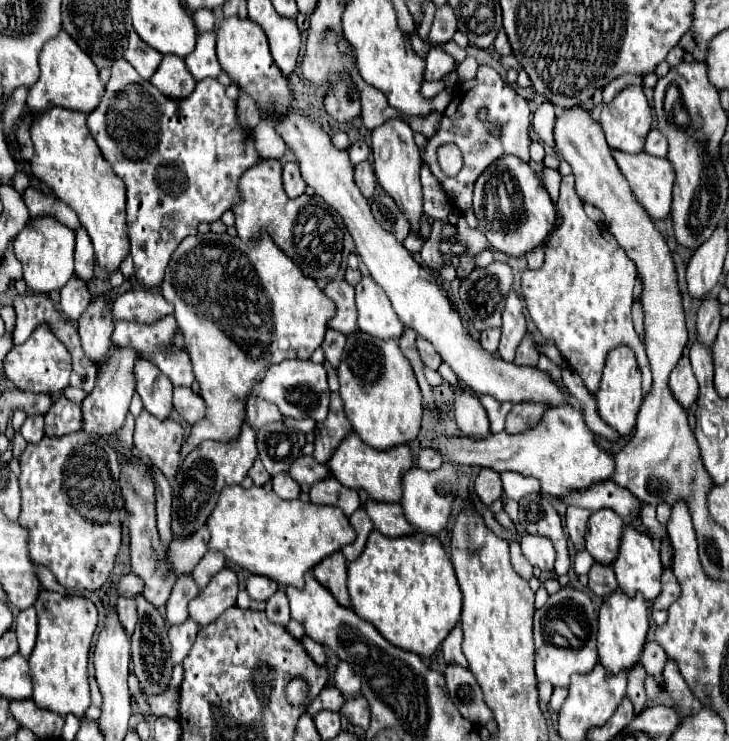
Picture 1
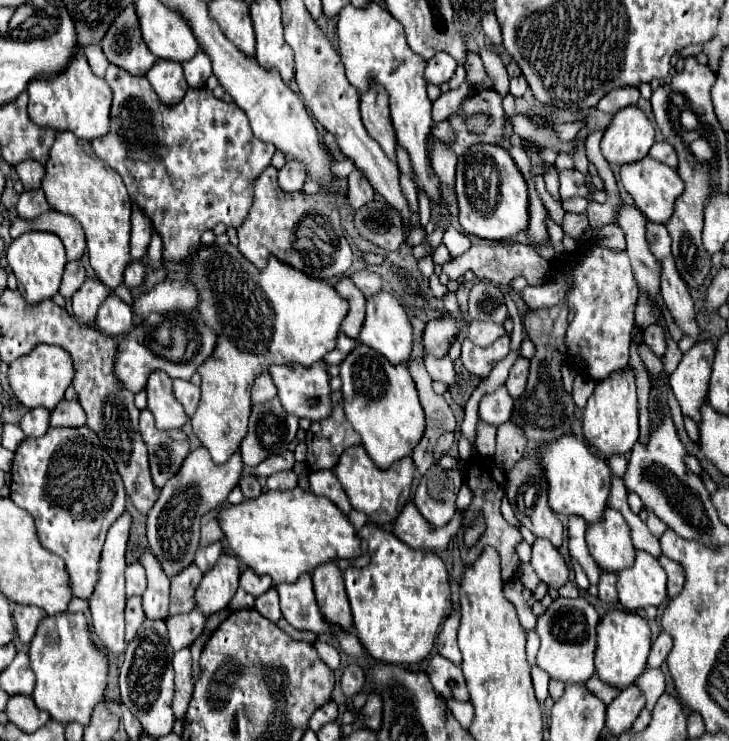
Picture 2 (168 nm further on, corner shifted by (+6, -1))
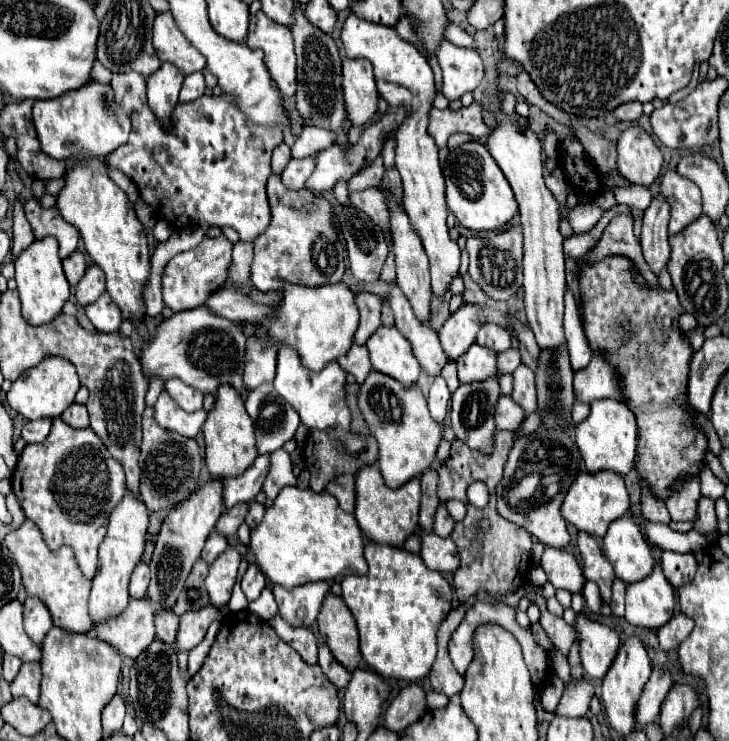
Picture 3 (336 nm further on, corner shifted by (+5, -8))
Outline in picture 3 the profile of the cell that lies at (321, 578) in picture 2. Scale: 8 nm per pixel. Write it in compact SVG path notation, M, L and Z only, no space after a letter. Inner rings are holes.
M332 593L326 595L316 623L320 637L326 641L338 663L342 663L348 671L354 671L360 665L358 629L344 601Z

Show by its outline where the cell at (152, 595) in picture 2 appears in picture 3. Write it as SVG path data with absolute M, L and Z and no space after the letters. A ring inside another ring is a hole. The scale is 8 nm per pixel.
M160 609L156 613L156 637L164 643L174 643L178 633L178 615L174 615L172 611Z

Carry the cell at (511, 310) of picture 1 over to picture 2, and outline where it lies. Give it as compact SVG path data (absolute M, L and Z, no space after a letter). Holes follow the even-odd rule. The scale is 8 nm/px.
M503 334L495 344L487 346L487 348L475 346L471 340L463 340L461 360L469 372L485 378L493 370L493 366L509 354L509 348L511 348L509 334Z

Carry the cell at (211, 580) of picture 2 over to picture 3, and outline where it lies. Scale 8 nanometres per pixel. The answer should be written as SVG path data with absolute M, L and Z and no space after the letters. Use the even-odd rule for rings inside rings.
M228 547L218 559L210 565L210 573L206 577L206 589L210 595L212 605L226 605L232 595L232 587L238 579L240 567L240 553Z

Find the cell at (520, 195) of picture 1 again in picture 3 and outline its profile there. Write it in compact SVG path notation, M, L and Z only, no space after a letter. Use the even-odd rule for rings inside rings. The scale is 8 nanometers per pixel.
M468 141L456 149L450 149L444 163L444 177L448 187L446 203L460 225L466 229L492 231L498 227L506 227L518 213L518 203L514 199L512 187L508 185L508 179L488 153L486 145L478 141Z

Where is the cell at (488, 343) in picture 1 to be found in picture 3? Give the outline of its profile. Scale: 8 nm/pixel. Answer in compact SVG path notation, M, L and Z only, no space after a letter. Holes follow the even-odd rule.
M486 323L480 333L478 333L478 339L476 339L480 345L488 347L488 349L494 349L494 351L508 351L512 347L512 335L506 327L500 327L500 325L494 325L494 323Z

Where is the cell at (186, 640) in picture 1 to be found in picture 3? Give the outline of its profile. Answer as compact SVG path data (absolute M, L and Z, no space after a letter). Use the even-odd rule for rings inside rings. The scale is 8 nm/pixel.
M212 605L200 609L200 611L186 611L180 617L176 649L192 651L204 639L210 623L216 621L216 619L222 619L222 617L220 617L220 613Z

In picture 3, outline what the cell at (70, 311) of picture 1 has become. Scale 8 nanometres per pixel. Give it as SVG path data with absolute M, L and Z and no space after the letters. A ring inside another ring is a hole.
M74 251L74 255L68 255L64 259L64 273L68 277L68 283L74 287L82 279L86 271L86 257L80 251Z

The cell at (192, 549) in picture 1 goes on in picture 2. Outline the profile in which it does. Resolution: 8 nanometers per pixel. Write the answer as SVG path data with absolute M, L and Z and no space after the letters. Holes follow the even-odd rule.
M217 510L207 512L207 514L203 516L203 520L201 520L201 540L199 540L199 546L201 546L201 548L205 548L207 544L213 544L213 542L217 542L217 540L223 538L221 528L217 526L215 516L217 516Z

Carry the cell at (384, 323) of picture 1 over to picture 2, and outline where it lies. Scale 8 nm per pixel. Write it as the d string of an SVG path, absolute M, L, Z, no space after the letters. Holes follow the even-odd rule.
M377 292L367 298L367 316L359 332L359 342L383 354L391 364L401 364L411 356L411 324L403 304L389 292Z

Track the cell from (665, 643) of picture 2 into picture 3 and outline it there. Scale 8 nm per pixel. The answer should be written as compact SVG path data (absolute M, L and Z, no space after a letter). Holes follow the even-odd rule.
M678 611L664 627L658 629L658 639L660 639L660 645L664 651L670 651L674 647L678 647L686 635L690 635L694 623L688 615L684 615L682 611Z

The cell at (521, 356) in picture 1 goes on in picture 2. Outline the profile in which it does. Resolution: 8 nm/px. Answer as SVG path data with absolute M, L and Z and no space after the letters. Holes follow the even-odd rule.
M519 358L519 360L513 364L513 368L511 368L511 372L509 372L509 378L507 378L507 382L505 382L505 386L507 386L507 390L509 390L509 394L511 394L513 398L521 396L521 392L525 390L527 374L529 374L529 360L527 360L527 358Z

